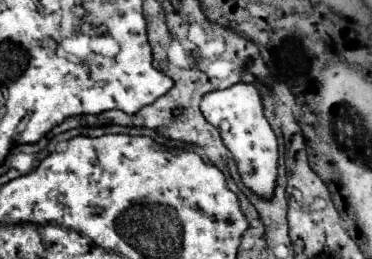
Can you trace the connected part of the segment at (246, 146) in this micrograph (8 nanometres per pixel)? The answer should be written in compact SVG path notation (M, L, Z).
M234 84L226 90L210 92L202 100L202 114L212 126L220 130L222 142L232 152L244 186L250 188L258 198L270 200L276 188L278 142L268 120L264 118L258 88L254 84Z

